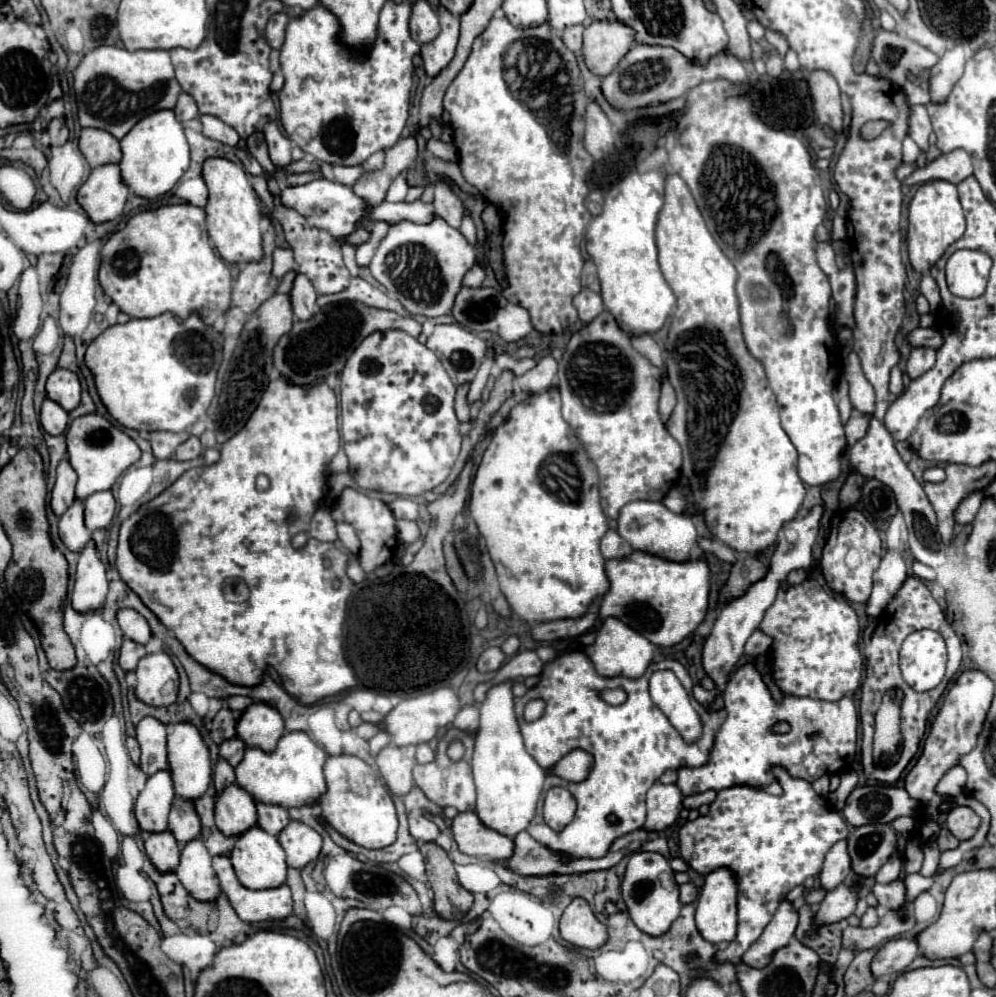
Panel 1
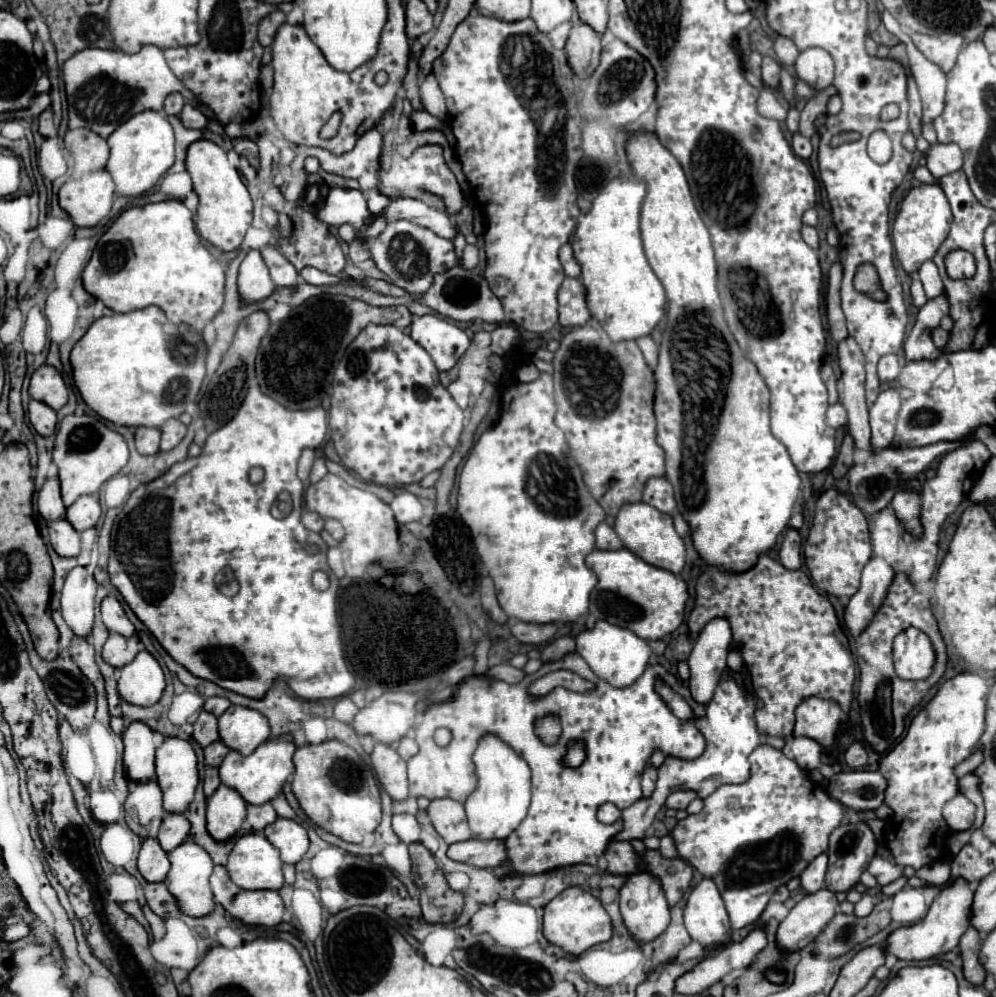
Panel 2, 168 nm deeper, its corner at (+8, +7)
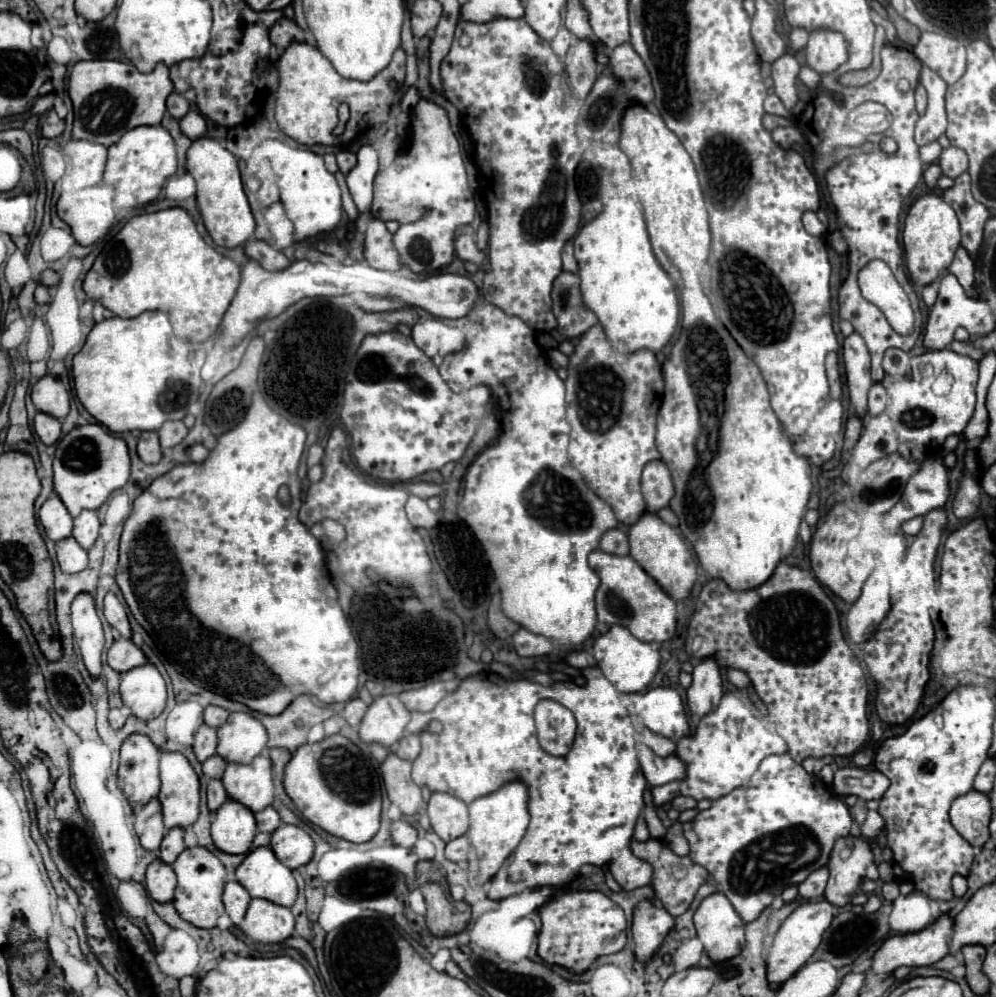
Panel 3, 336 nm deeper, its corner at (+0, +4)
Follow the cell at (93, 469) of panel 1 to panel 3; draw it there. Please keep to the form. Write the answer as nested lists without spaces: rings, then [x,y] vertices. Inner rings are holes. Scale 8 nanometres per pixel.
[[[90,423],[74,427],[60,439],[54,455],[54,493],[62,499],[72,517],[84,509],[98,509],[110,493],[122,489],[130,477],[128,447],[120,437],[108,433],[102,425]]]

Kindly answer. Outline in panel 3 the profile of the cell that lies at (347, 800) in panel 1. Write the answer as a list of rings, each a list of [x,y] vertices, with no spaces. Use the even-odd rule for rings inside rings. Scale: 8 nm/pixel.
[[[336,733],[296,749],[284,767],[284,791],[296,809],[320,829],[352,843],[370,841],[380,827],[380,777],[368,755]]]

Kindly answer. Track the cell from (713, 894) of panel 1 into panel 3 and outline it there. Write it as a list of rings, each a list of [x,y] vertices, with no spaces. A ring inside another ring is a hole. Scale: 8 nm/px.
[[[722,893],[708,895],[694,913],[698,939],[714,963],[736,957],[744,945],[744,921]]]

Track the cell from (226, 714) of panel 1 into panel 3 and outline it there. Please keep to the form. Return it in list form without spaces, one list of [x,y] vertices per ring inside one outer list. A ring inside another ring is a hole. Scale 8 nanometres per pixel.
[[[202,725],[202,727],[198,729],[198,733],[194,735],[194,745],[192,745],[196,759],[198,759],[200,763],[204,763],[206,757],[212,757],[212,755],[216,753],[216,743],[218,743],[216,731],[214,731],[212,727]]]

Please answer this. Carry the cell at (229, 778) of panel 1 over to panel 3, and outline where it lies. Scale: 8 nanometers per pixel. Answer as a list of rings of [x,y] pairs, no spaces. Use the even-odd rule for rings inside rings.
[[[212,779],[208,783],[208,809],[214,813],[226,799],[228,799],[228,795],[226,795],[226,791],[222,787],[222,781]]]

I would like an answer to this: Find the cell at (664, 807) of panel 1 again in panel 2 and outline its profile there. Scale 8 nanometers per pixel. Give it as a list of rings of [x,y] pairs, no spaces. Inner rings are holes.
[[[648,766],[642,774],[642,794],[650,798],[650,794],[654,792],[654,786],[656,786],[656,768]]]

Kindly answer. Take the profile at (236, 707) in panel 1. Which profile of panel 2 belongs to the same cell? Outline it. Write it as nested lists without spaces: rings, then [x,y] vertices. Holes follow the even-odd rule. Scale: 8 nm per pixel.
[[[212,696],[204,702],[204,710],[212,712],[214,716],[222,716],[226,712],[226,708],[230,708],[230,700],[228,698],[220,698],[220,696]]]

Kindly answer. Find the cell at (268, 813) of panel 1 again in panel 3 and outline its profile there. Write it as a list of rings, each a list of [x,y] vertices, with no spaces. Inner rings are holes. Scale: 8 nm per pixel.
[[[266,807],[258,813],[254,813],[254,817],[256,817],[256,823],[258,823],[258,829],[264,831],[264,833],[272,833],[280,825],[280,817],[272,807]]]

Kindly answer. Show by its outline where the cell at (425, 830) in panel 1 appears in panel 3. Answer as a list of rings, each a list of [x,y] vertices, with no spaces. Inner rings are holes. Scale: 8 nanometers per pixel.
[[[394,821],[390,825],[390,835],[392,835],[392,843],[400,847],[412,847],[418,839],[418,831],[406,821]]]

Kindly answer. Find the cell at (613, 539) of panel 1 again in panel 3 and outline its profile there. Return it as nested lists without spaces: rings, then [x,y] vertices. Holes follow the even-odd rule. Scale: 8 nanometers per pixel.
[[[610,529],[600,541],[600,549],[614,555],[628,555],[628,537],[620,529]]]

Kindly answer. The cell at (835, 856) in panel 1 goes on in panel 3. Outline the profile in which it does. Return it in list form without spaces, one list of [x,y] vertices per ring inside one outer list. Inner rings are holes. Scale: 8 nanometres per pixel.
[[[816,869],[814,873],[810,873],[810,877],[806,877],[806,881],[802,881],[798,885],[798,893],[804,899],[822,899],[824,889],[826,889],[826,881],[828,881],[828,869]]]

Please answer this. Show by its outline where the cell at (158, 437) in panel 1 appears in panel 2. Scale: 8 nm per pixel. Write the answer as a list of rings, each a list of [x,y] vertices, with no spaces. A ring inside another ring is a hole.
[[[138,428],[136,430],[136,450],[140,454],[158,454],[160,428]]]

